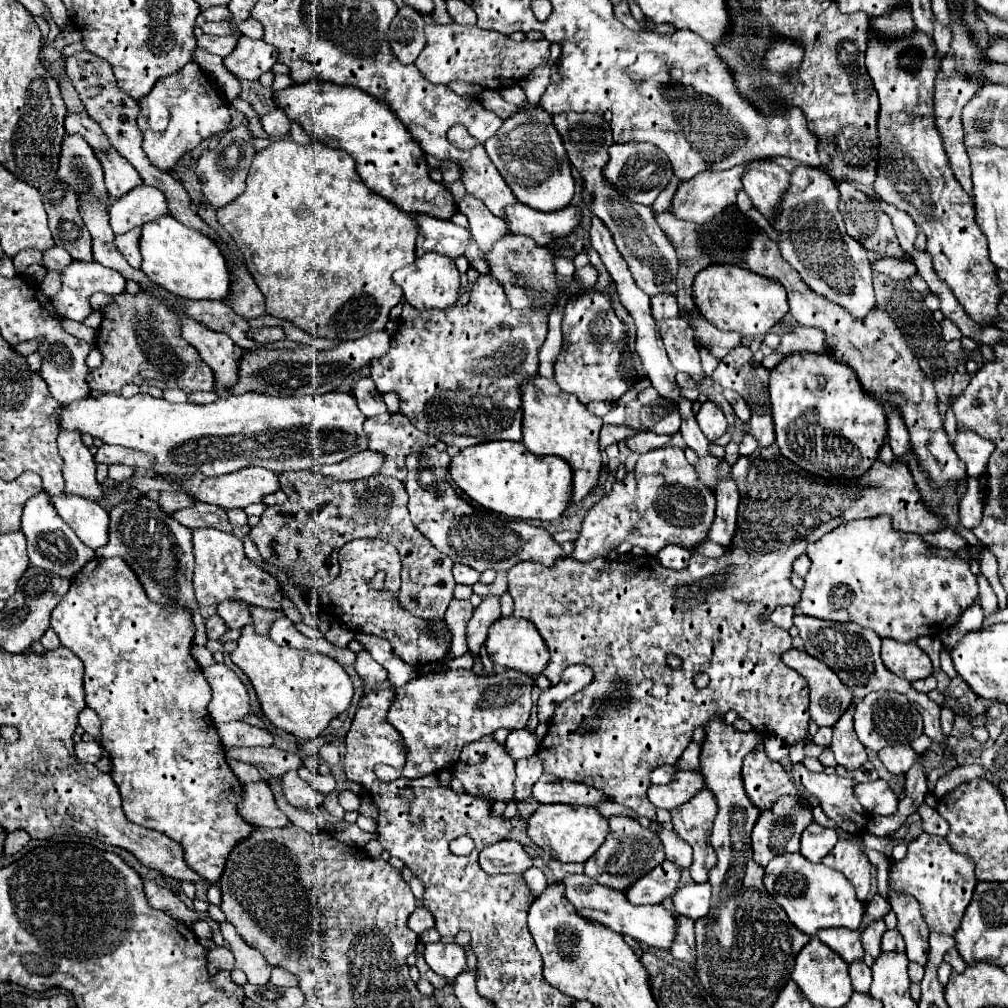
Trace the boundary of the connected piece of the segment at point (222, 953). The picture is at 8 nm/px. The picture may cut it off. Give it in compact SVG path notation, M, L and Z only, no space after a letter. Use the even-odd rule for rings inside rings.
M216 947L208 951L208 971L210 969L226 969L232 971L232 963L234 963L234 955L230 949L224 947Z

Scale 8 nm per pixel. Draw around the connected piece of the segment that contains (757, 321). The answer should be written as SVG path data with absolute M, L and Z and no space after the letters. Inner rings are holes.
M708 265L700 275L696 275L692 297L696 309L704 319L708 319L708 323L720 331L736 331L742 337L764 335L788 313L786 291L780 283L738 265Z

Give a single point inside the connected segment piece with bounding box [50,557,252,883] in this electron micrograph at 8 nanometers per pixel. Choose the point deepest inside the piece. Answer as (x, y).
(139, 676)

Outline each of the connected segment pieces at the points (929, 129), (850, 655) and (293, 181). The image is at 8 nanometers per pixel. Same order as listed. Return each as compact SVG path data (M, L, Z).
M920 31L904 39L882 39L870 33L866 69L880 97L880 147L874 193L914 219L918 231L928 237L926 253L932 257L936 275L948 283L958 303L976 323L990 327L994 319L1002 319L998 303L1004 291L998 281L998 269L988 259L984 233L974 221L972 199L952 175L944 139L934 121L932 87L936 85L936 71L940 71L936 45Z
M804 615L794 617L794 625L798 627L800 637L804 639L806 653L820 659L828 667L832 667L832 671L836 671L840 681L844 681L850 687L856 701L860 701L868 693L880 691L880 689L898 691L898 693L906 695L910 699L910 703L918 709L918 713L924 717L924 733L936 743L942 743L942 745L946 743L948 735L944 735L942 727L940 727L940 705L930 701L928 695L912 691L912 685L906 679L896 677L894 673L890 673L886 669L886 665L880 659L882 639L872 629L864 629L858 623L832 623L832 621L822 621L822 619L804 617Z
M280 137L280 139L272 141L270 147L256 153L256 157L250 165L248 179L246 179L246 191L242 195L238 195L232 203L220 207L216 211L216 215L218 215L218 223L236 241L236 247L242 251L242 255L246 259L246 267L248 267L250 275L254 277L258 289L266 297L266 311L274 317L280 317L280 319L294 323L296 327L312 333L314 337L350 341L350 339L358 339L362 335L368 335L372 331L384 329L388 323L390 309L402 301L402 291L394 283L392 273L396 269L416 261L414 245L416 245L416 219L418 219L418 215L404 215L404 211L396 211L396 207L392 207L392 203L388 203L388 199L380 199L380 195L376 195L374 191L368 191L368 187L364 187L364 181L360 179L360 175L356 171L356 161L346 151L340 151L340 149L334 149L334 147L328 147L322 143L298 145L290 137Z

